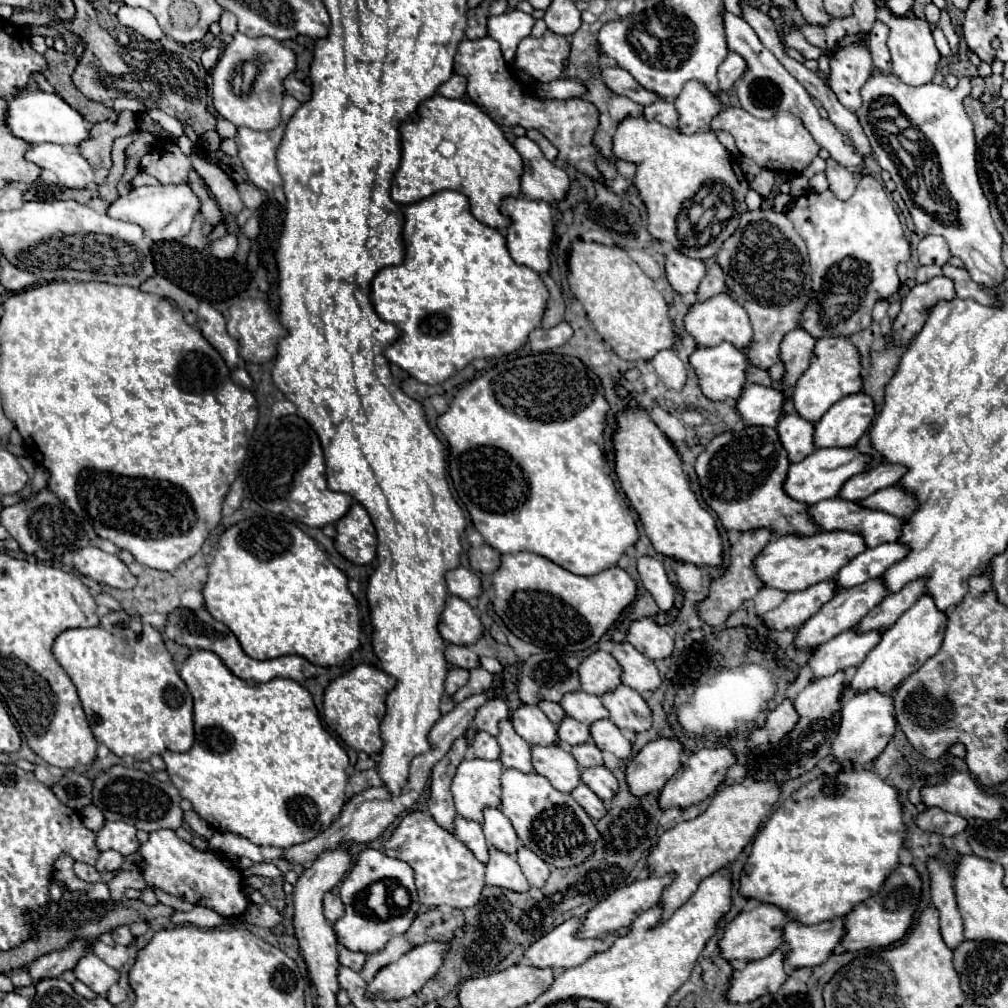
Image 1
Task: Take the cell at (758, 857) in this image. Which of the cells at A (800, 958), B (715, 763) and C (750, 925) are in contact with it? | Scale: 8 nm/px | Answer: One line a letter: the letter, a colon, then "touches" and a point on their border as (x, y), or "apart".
A: touches (816, 923)
B: apart
C: touches (775, 906)

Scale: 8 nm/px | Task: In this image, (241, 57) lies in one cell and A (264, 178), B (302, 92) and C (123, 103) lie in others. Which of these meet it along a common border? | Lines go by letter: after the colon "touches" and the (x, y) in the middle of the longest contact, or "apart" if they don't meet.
A: touches (272, 127)
B: touches (282, 83)
C: apart

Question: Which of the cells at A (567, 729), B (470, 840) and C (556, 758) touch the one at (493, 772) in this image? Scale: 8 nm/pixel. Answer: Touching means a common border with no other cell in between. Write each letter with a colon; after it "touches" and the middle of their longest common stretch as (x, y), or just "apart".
A: apart
B: touches (469, 818)
C: apart

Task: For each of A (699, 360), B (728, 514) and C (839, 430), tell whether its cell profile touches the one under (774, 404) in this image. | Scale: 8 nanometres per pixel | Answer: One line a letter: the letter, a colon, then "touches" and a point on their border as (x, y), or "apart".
A: touches (741, 394)
B: touches (760, 426)
C: apart

